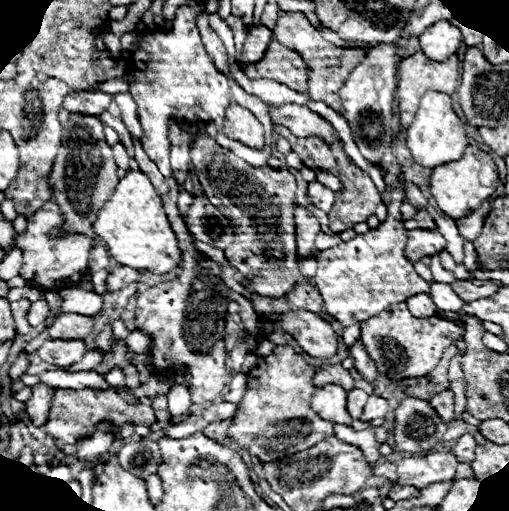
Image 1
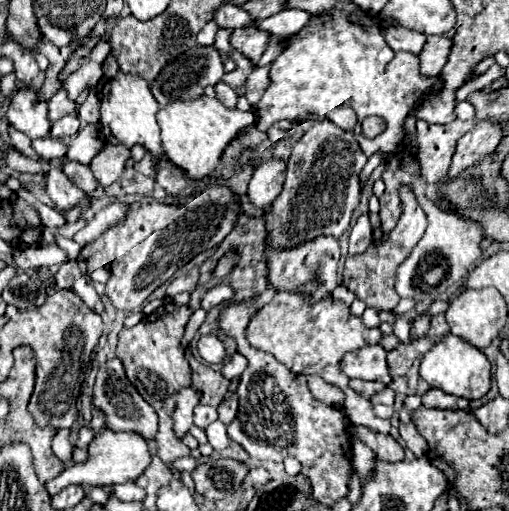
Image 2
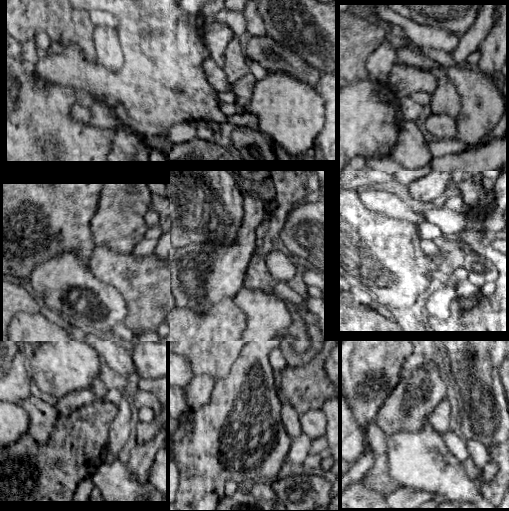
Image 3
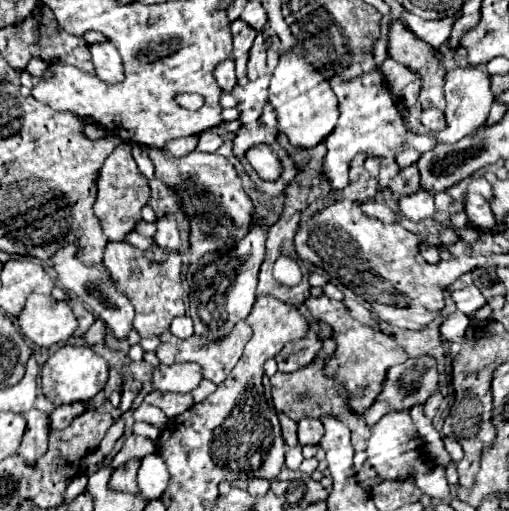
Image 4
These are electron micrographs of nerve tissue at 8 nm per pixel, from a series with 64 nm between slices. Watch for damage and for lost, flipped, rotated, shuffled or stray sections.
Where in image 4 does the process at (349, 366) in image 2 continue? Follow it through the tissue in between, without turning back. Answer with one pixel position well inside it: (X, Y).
(183, 378)

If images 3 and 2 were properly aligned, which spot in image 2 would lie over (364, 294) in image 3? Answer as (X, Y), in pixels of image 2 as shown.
(148, 305)

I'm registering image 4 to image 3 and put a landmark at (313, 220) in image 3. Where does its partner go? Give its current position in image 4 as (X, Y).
(326, 221)

